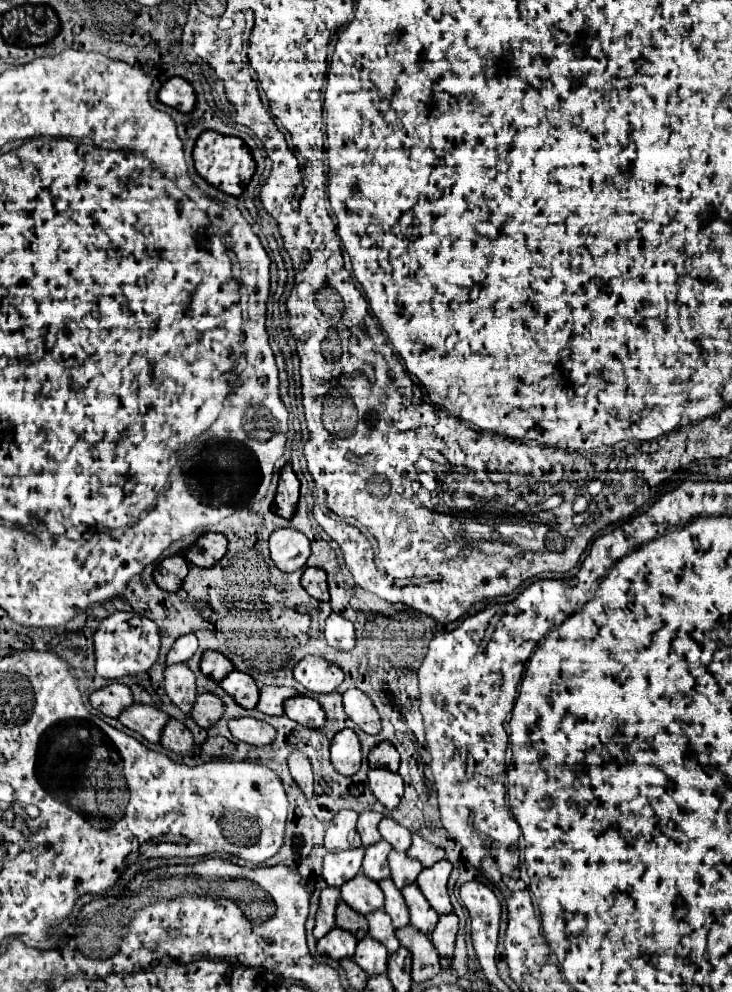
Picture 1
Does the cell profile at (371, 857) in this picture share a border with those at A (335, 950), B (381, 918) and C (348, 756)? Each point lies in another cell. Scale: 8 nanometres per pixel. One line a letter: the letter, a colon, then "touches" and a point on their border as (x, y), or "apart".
A: apart
B: apart
C: apart

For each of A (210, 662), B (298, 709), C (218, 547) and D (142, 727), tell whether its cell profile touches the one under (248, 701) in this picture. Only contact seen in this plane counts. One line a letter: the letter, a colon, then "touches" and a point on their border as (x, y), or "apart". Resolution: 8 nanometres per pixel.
A: touches (226, 675)
B: apart
C: apart
D: apart

